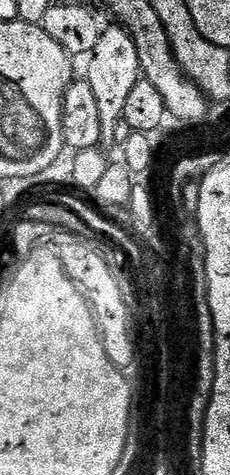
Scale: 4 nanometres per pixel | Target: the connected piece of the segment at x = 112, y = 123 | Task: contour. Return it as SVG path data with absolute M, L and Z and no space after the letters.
M119 25L111 26L110 28L107 26L101 32L98 45L90 53L88 71L84 73L84 78L93 90L94 98L97 100L98 113L101 114L102 124L100 144L106 149L117 144L115 137L116 125L120 120L123 120L127 97L142 77L138 53L133 39L130 38L123 27Z

